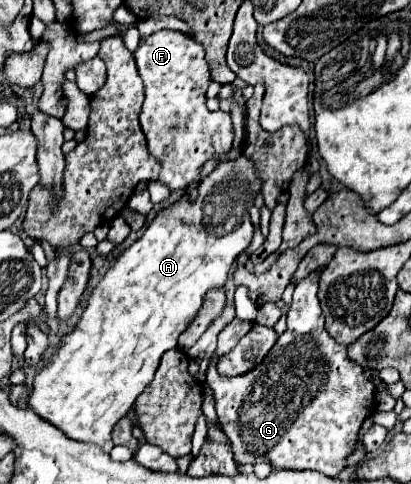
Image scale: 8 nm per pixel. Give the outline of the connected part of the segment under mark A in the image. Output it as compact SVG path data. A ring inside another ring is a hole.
M240 153L236 159L220 161L216 171L200 181L196 201L184 193L154 217L144 235L108 269L92 291L76 329L62 341L52 361L36 375L34 393L28 403L40 417L56 425L70 439L100 445L110 453L114 447L110 439L114 425L132 409L136 397L152 381L160 357L178 345L178 335L198 317L206 293L226 285L232 263L252 241L254 225L248 209L254 205L260 185L262 179L256 171L256 161Z

